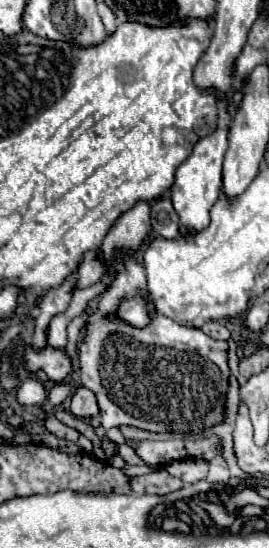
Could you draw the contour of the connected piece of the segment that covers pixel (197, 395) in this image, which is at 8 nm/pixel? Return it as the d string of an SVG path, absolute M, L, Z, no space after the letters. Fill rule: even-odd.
M130 254L120 256L112 266L116 270L116 278L100 296L96 310L88 318L84 340L78 346L80 378L84 378L82 386L90 388L96 394L104 430L112 426L134 426L148 432L198 434L206 428L222 424L226 418L226 394L230 382L228 342L212 340L200 328L188 328L158 314L146 286L144 268ZM134 296L142 296L146 300L150 322L144 328L136 328L116 316L120 302Z

